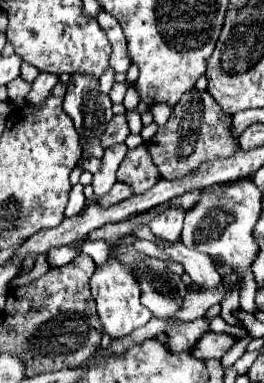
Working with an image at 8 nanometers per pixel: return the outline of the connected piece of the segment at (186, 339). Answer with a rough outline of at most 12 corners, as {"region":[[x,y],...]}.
{"region":[[199,318],[187,324],[175,324],[167,332],[171,352],[195,348],[209,320]]}

